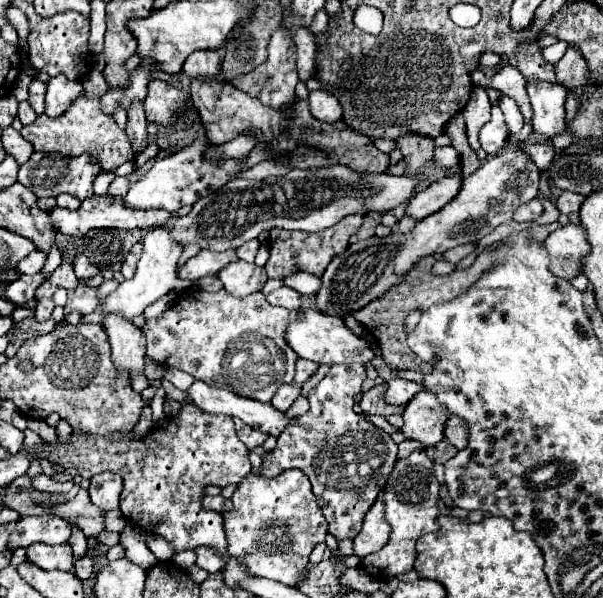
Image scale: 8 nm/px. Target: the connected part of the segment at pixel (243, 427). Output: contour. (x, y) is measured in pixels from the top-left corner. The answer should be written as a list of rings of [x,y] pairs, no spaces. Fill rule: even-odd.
[[[234,419],[234,423],[236,423],[236,435],[238,435],[238,439],[240,439],[248,449],[252,449],[252,447],[256,447],[256,445],[262,445],[262,443],[268,439],[268,435],[264,435],[262,431],[258,431],[258,429],[254,429],[254,427],[248,427],[246,423],[240,423],[240,419]]]

